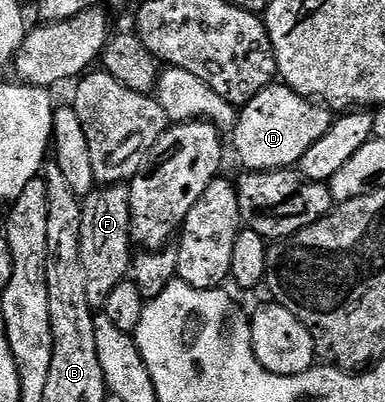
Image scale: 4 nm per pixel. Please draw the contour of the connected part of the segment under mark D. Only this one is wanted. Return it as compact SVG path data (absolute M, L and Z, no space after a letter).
M273 85L262 89L258 97L239 108L236 125L230 131L232 147L245 172L292 169L299 165L314 141L326 137L333 118L329 108L302 97L289 87Z

